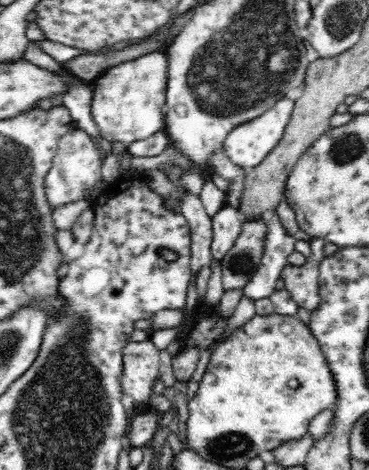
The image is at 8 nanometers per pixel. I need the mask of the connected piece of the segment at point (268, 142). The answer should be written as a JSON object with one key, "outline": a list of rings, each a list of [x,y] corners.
{"outline":[[[282,97],[279,102],[276,103],[274,107],[271,107],[265,114],[232,130],[223,145],[223,149],[226,151],[230,161],[246,171],[252,170],[252,168],[261,164],[264,158],[274,150],[274,146],[281,142],[294,106],[294,100]]]}

